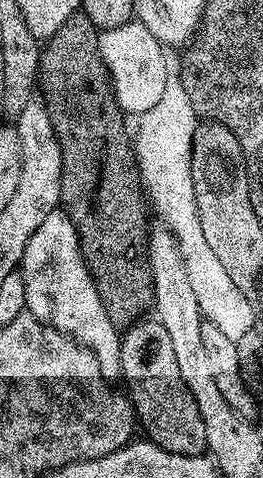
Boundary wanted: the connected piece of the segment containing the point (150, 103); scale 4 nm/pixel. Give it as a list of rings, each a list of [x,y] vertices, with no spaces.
[[[133,20],[122,24],[122,28],[102,30],[100,31],[100,51],[102,60],[112,77],[112,87],[120,109],[128,116],[132,116],[132,114],[139,116],[150,112],[150,108],[154,108],[154,104],[158,104],[158,100],[162,98],[162,91],[166,88],[166,76],[170,73],[168,58],[164,55],[167,54],[165,47],[161,46],[154,36],[150,36],[150,28],[143,26],[139,20]]]

